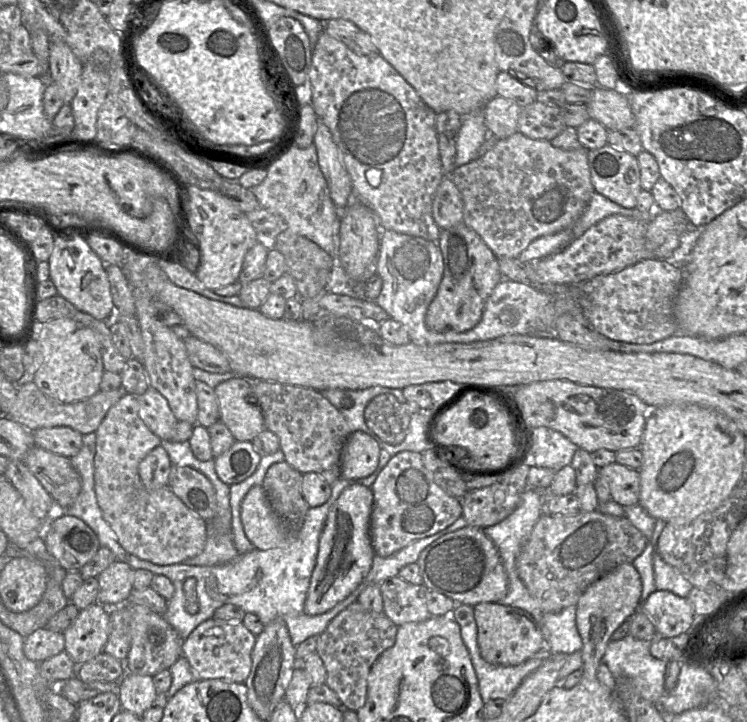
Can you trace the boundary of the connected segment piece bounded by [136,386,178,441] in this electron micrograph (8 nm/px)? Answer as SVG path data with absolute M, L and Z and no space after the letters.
M154 388L136 396L139 403L139 417L161 441L170 441L178 422L167 400Z

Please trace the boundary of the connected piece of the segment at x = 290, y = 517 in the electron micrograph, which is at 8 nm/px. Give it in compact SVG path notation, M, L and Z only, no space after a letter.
M283 461L268 469L262 484L270 507L287 524L290 531L302 527L310 508L302 495L302 476L303 474Z

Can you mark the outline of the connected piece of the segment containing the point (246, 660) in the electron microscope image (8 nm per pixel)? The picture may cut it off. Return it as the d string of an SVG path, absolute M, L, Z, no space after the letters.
M210 618L199 624L182 645L182 656L189 662L196 680L220 679L244 683L252 666L252 650L256 635L242 621L223 621Z

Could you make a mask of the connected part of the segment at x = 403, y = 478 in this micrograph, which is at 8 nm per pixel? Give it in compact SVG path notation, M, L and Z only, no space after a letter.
M403 451L392 456L371 488L373 510L370 521L370 538L374 552L381 557L389 557L413 541L434 535L462 517L461 500L450 496L434 482L432 473L425 467L422 455L418 452Z

